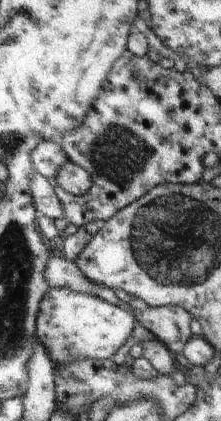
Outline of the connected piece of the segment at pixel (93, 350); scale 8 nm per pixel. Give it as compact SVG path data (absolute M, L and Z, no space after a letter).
M51 288L41 302L37 336L49 348L55 364L73 362L75 358L111 360L117 350L131 338L135 330L135 320L135 314L105 302L99 296L75 292L69 288Z

